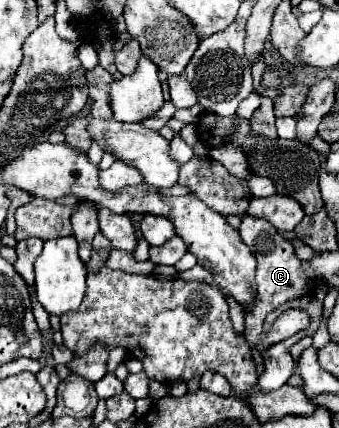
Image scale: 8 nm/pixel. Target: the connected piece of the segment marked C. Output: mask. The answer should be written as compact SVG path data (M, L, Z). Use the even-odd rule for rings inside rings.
M245 215L239 231L243 235L245 245L251 247L251 251L253 251L253 255L257 259L257 277L255 277L257 279L257 293L255 293L253 307L245 315L245 327L247 327L245 339L249 341L251 347L259 349L265 317L273 309L277 309L279 305L283 305L287 301L293 301L293 299L309 293L311 287L313 287L313 283L307 279L305 271L301 269L301 261L297 259L291 241L287 241L285 237L281 237L281 233L269 221Z

